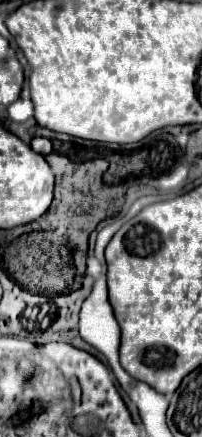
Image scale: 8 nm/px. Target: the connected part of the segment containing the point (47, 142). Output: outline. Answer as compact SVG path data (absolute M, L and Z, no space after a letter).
M35 137L35 139L31 141L31 147L33 147L37 153L41 153L41 155L49 155L49 153L53 151L53 143L51 143L51 139L47 139L47 137Z

